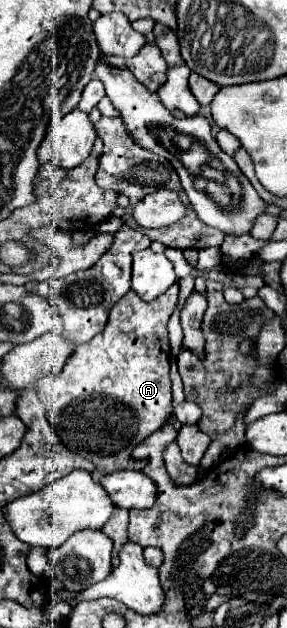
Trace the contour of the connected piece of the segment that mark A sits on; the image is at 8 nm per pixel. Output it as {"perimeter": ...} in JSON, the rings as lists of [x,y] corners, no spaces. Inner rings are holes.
{"perimeter":[[[177,284],[151,304],[143,304],[135,292],[127,292],[111,308],[109,322],[101,334],[77,346],[59,374],[49,374],[35,382],[61,442],[95,464],[95,482],[113,470],[139,470],[145,460],[133,458],[131,452],[173,416],[167,322],[177,306],[177,296]]]}

